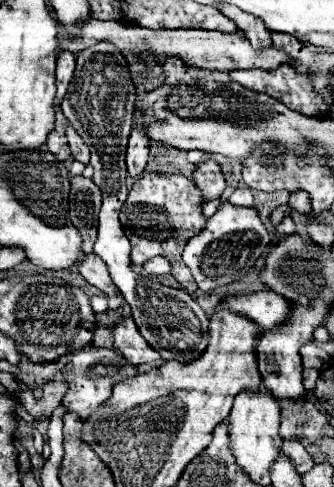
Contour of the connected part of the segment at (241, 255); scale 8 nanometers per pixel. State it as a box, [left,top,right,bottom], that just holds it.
[182,202,270,290]

